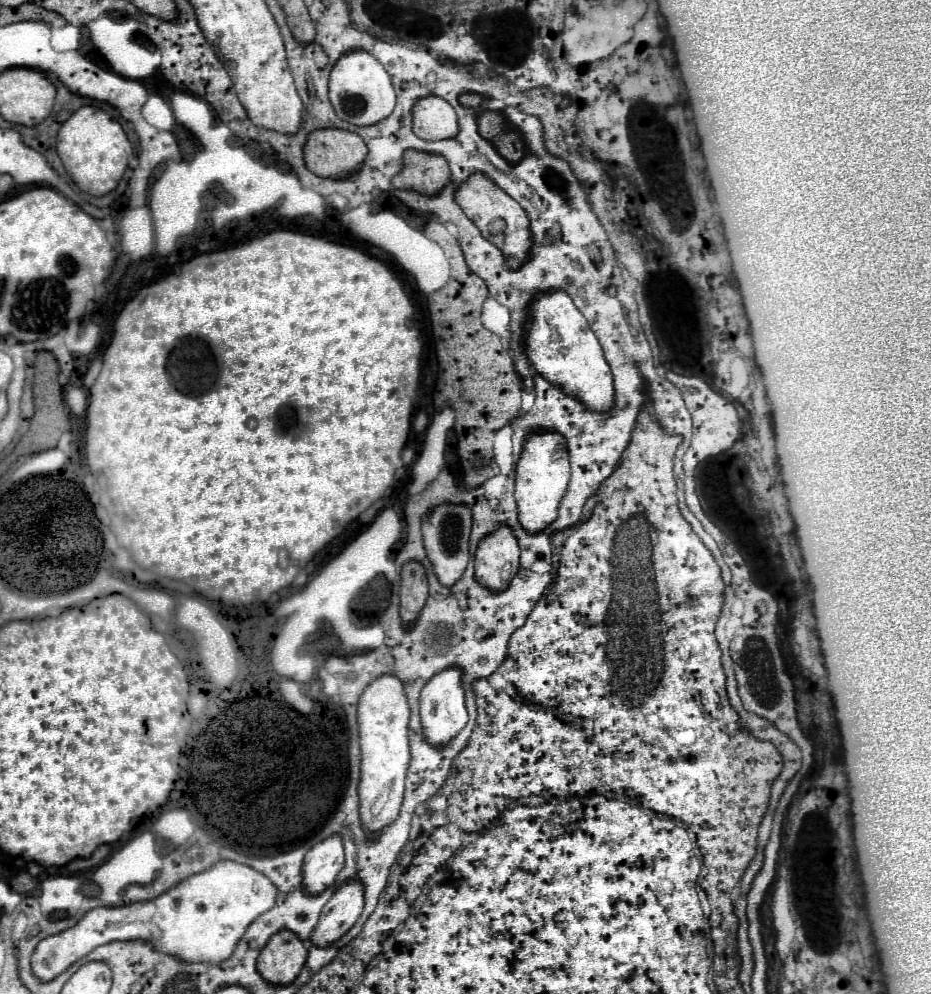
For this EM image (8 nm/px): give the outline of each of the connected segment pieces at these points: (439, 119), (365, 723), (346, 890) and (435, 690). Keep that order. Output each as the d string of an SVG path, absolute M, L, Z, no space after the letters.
M429 95L413 105L413 131L417 137L427 141L449 139L457 135L455 109L441 97Z
M381 675L367 685L359 697L357 721L359 721L359 743L361 743L361 821L373 837L379 829L393 823L399 815L399 807L405 791L407 763L411 761L409 751L409 703L403 681L395 675Z
M351 879L351 883L343 883L331 895L327 905L323 907L321 921L311 933L311 941L319 947L331 945L341 935L345 935L363 911L363 883L359 879Z
M447 667L439 671L435 677L431 677L421 691L419 711L421 711L423 735L431 745L445 745L449 739L453 739L467 723L463 671L459 667Z

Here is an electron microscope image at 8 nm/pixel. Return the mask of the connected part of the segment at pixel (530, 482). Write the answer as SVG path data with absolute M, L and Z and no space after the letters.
M531 431L525 437L523 451L515 467L515 499L519 507L519 521L525 527L525 531L537 533L557 517L557 507L561 497L565 495L569 473L569 451L567 439L563 439L563 435L559 435L557 431Z

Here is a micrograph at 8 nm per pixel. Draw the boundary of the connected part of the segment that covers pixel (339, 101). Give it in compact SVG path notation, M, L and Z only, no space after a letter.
M357 49L343 53L333 65L329 75L329 101L339 119L353 125L373 125L391 115L395 107L395 89L387 69L371 53Z

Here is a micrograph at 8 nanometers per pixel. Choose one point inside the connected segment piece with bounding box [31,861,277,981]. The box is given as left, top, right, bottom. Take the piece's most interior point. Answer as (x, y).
(201, 919)

